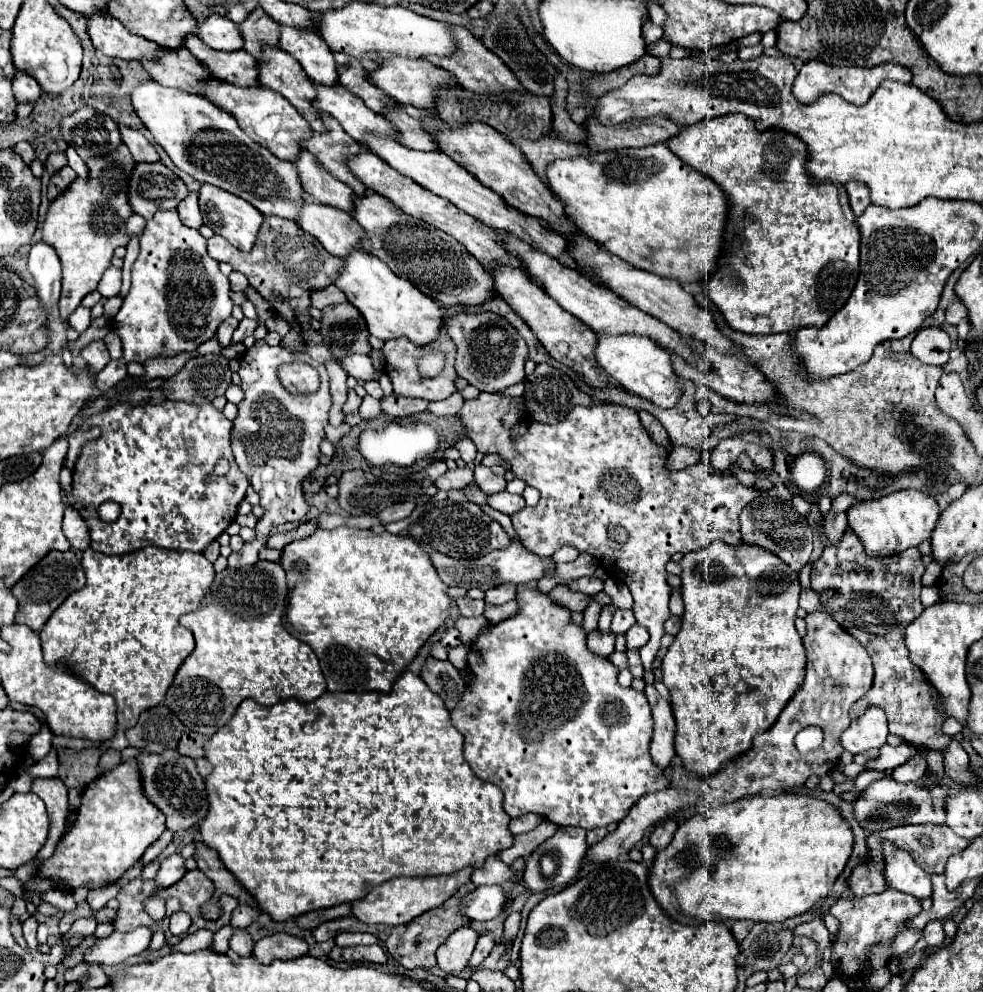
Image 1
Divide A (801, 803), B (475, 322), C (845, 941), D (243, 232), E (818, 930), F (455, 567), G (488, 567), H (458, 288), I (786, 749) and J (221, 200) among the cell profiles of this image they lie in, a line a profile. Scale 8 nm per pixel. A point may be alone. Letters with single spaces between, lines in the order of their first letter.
A
B
C
D J
E
F G
H
I

